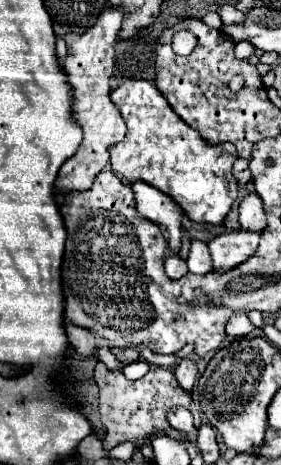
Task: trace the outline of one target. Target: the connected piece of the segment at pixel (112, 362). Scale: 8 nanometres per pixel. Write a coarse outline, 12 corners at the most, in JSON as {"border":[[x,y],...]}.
{"border":[[108,346],[98,348],[96,356],[108,368],[120,368],[120,360]]}

